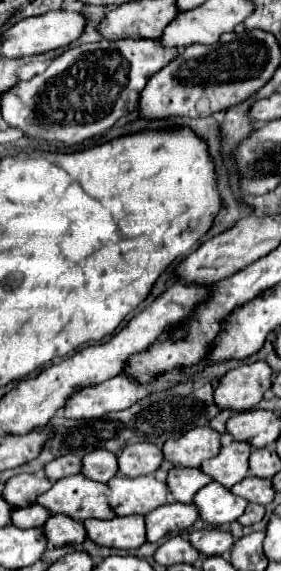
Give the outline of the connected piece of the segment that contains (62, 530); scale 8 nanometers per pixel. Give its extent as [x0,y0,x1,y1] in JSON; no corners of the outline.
[44,514,86,546]

